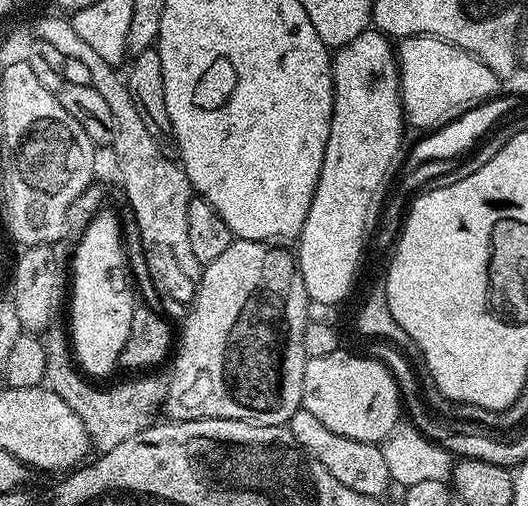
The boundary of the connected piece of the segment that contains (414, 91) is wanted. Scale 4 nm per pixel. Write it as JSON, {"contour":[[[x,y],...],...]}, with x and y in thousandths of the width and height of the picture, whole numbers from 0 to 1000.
{"contour":[[[797,71],[763,77],[754,91],[754,128],[765,229],[771,247],[790,249],[795,261],[816,261],[848,247],[949,184],[949,148],[938,146],[902,109],[833,75]]]}

